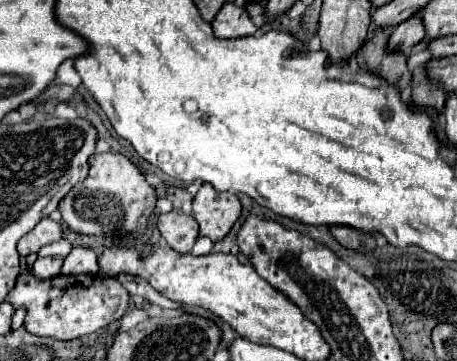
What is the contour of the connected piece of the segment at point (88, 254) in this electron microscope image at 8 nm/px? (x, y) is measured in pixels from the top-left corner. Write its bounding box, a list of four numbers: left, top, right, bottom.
[59,248,99,276]

